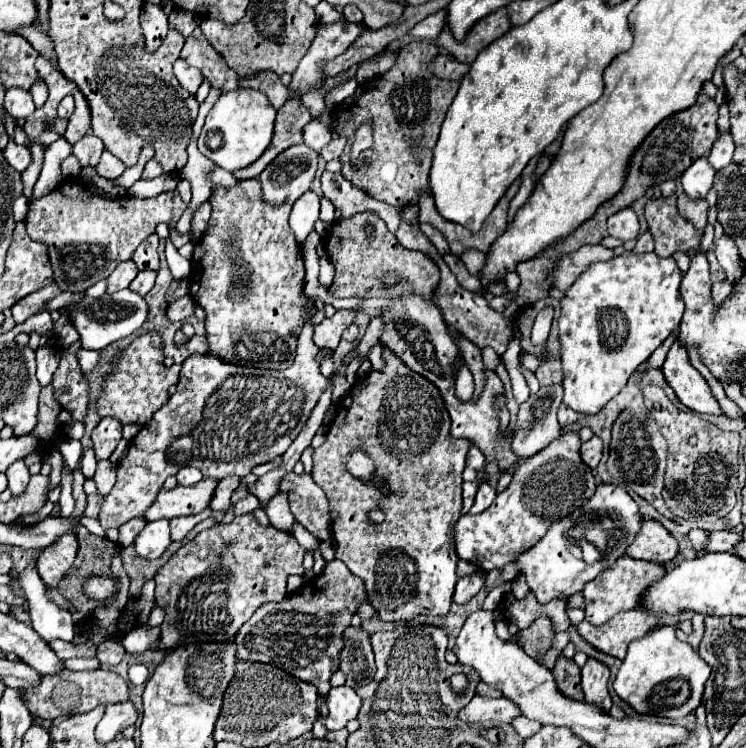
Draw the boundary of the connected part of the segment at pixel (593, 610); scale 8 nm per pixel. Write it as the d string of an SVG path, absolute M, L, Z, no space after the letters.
M619 556L619 560L615 560L607 570L603 570L595 580L587 582L583 588L583 598L585 598L585 620L601 626L607 620L611 620L611 616L615 616L615 612L627 612L627 610L635 610L643 604L643 598L649 584L659 582L659 578L663 578L667 574L667 568L663 564L651 564L647 560L631 560L629 556Z

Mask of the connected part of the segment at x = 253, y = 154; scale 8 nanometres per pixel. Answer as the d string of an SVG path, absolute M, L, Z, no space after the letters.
M237 88L231 92L223 92L207 114L205 126L197 140L197 148L201 154L205 154L217 166L229 172L247 168L267 150L273 138L276 114L277 110L271 106L267 96L263 96L263 92L257 92L253 88Z

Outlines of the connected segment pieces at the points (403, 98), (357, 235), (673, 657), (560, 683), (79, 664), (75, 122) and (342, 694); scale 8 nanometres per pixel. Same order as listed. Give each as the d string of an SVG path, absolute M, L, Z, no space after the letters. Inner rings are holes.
M421 40L421 42L409 42L397 56L395 64L391 70L387 70L383 76L375 78L375 90L365 90L365 86L361 86L351 98L347 98L337 110L337 130L339 134L347 136L347 148L341 154L341 162L343 162L343 176L353 182L357 188L367 190L373 198L383 200L391 206L403 208L409 202L417 204L419 192L427 188L427 178L429 178L429 168L431 168L431 158L433 158L433 146L441 128L441 122L445 118L445 112L449 108L449 104L453 102L459 82L451 82L451 80L441 80L437 76L433 76L431 72L427 72L425 64L429 60L433 60L433 56L437 56L437 46L433 46L429 40ZM363 120L371 120L373 130L377 130L377 138L373 138L373 148L367 148L367 152L363 152L365 160L371 158L373 160L373 168L355 168L355 164L351 164L349 160L349 146L351 140L355 138L355 128L359 128L359 124L363 124ZM405 136L413 136L421 140L423 146L423 156L419 160L415 160L405 144Z
M361 212L353 214L345 220L335 220L331 228L323 236L325 254L329 262L335 266L335 280L329 288L333 298L391 298L391 296L423 296L425 300L435 302L435 284L439 284L439 268L423 254L411 252L395 240L395 236L387 230L385 222L379 218L377 212ZM373 222L375 234L367 236L363 226ZM387 272L395 272L399 282L393 286L383 284L383 276Z
M661 626L629 644L613 688L617 696L639 714L657 712L665 718L681 718L701 704L703 688L709 676L709 664L703 662L687 642L681 642L675 636L675 626ZM685 686L689 686L687 694Z
M559 654L557 662L555 662L555 668L553 668L553 676L555 676L555 682L557 682L557 688L569 696L569 698L575 698L575 700L583 700L583 692L581 692L581 668L573 662L573 660L567 660L563 654Z
M69 658L69 660L65 660L67 670L95 670L99 666L101 664L97 658Z
M79 90L73 92L73 98L75 98L75 114L71 116L67 132L65 132L65 138L71 144L75 144L83 134L91 132L91 110L89 110L87 98Z
M335 686L329 690L327 708L329 708L329 714L325 718L327 730L339 730L349 720L357 718L357 712L361 708L361 698L349 686Z

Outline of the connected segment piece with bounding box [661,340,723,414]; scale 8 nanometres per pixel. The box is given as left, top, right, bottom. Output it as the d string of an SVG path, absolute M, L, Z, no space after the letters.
M676 340L667 354L667 360L663 364L663 374L667 384L675 390L681 404L691 408L699 414L721 414L717 400L713 398L709 384L699 374L697 368L691 366L686 348L683 348Z

